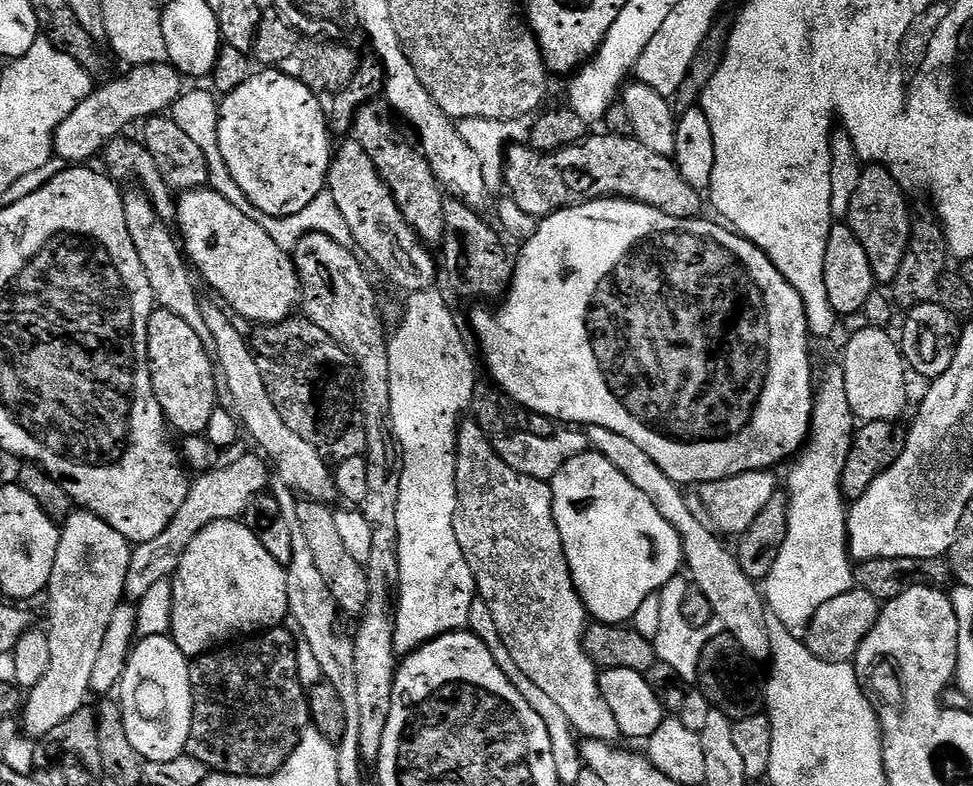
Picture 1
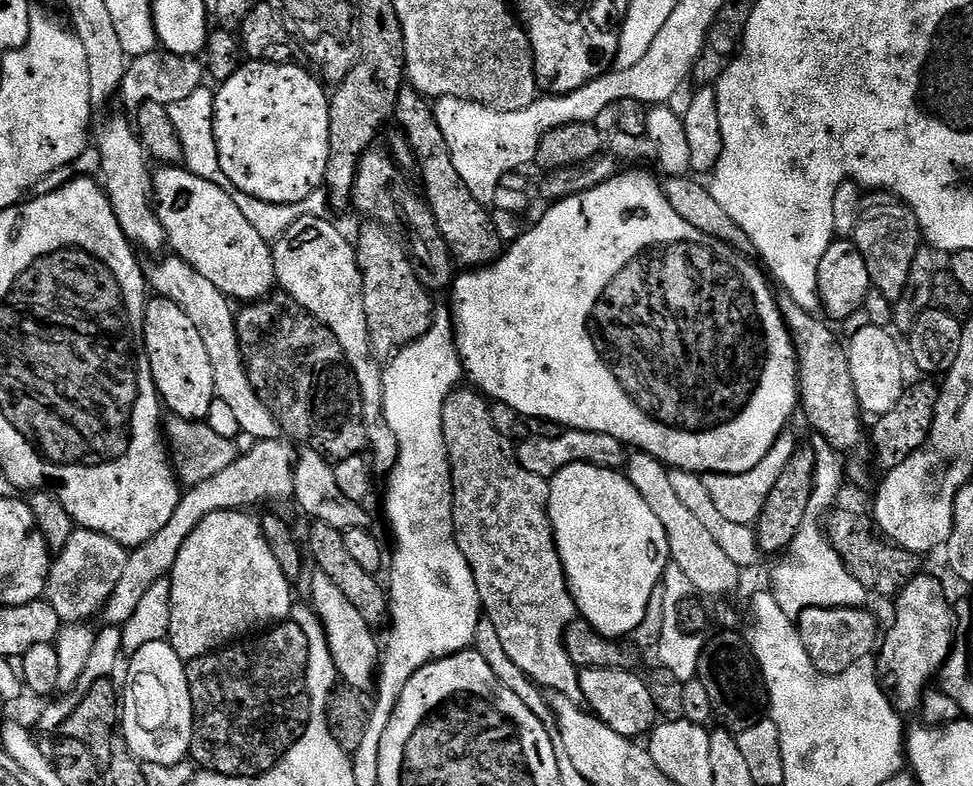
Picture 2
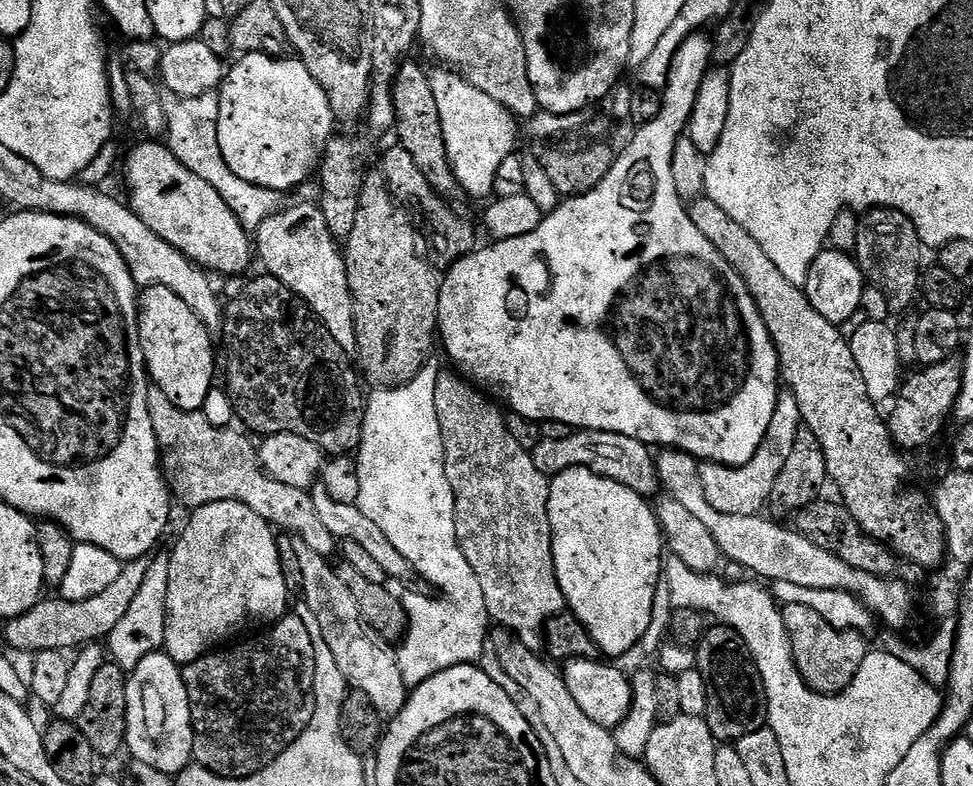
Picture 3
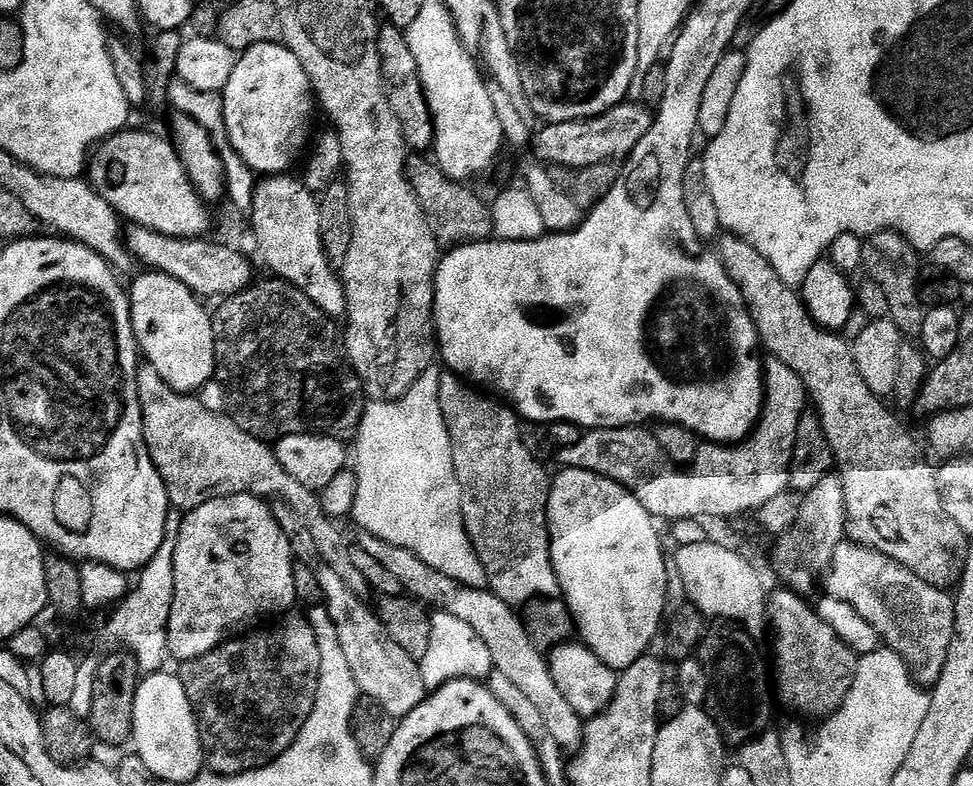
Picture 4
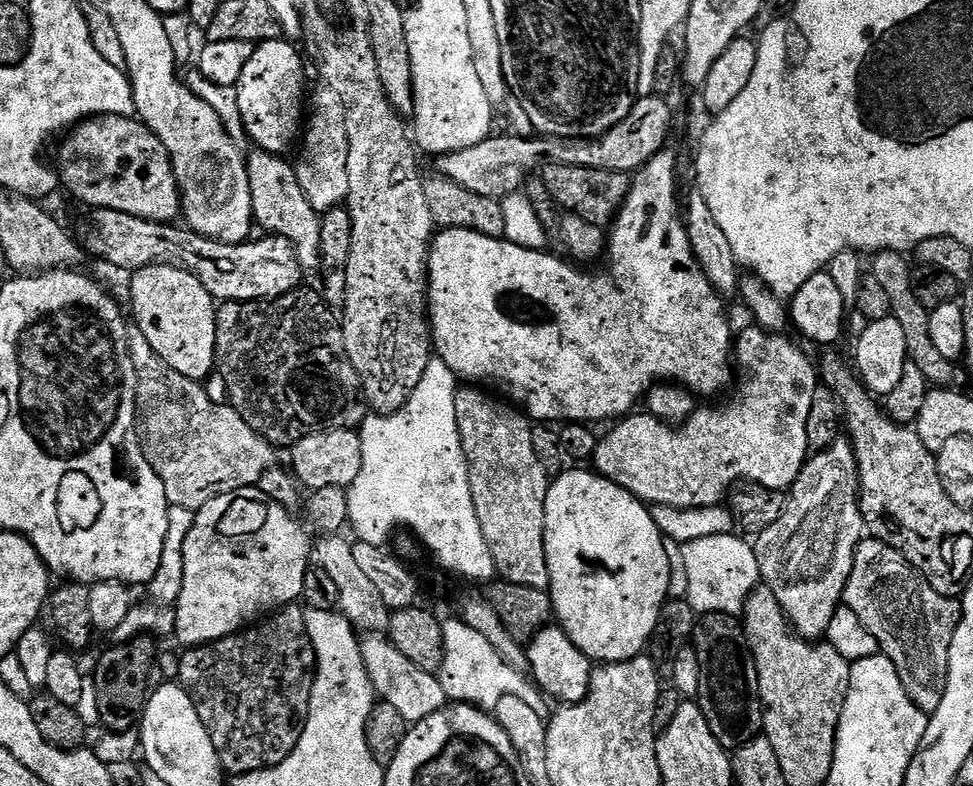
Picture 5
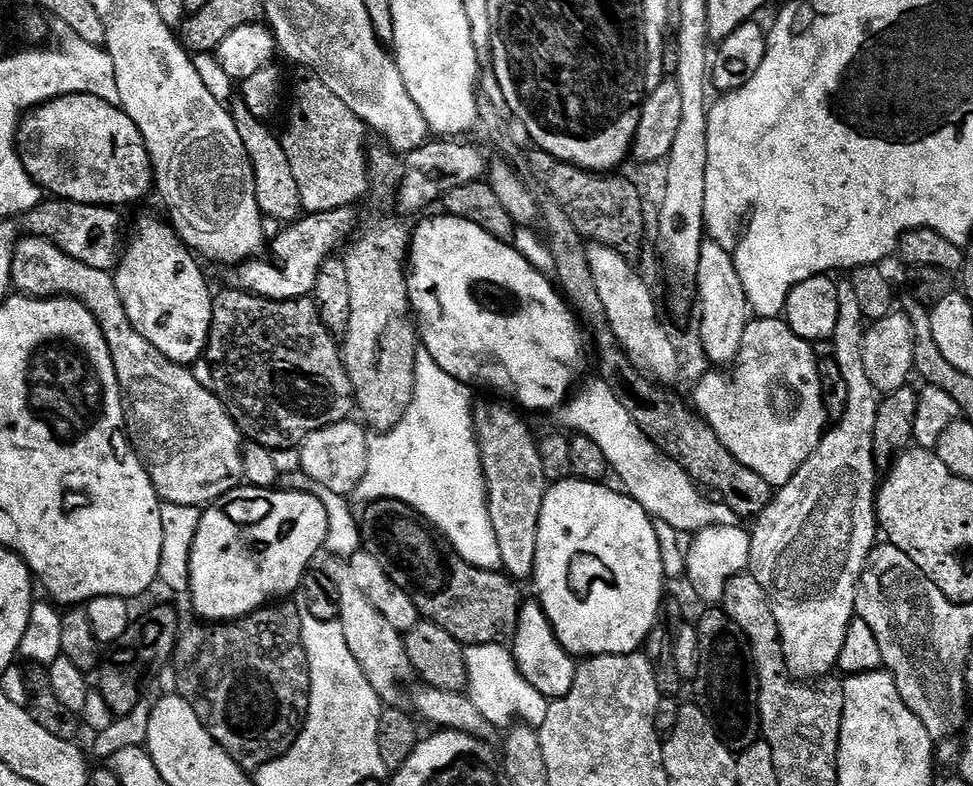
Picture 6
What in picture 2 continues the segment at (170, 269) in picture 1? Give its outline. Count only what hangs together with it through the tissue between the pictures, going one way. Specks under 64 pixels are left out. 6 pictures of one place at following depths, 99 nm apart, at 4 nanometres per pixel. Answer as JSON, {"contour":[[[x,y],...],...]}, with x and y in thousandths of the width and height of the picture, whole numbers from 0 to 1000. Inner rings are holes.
{"contour":[[[113,154],[111,164],[103,173],[102,228],[107,243],[111,246],[117,277],[121,277],[121,288],[125,288],[129,303],[135,305],[137,312],[145,317],[148,314],[152,321],[168,322],[168,316],[173,310],[173,299],[160,271],[156,243],[157,223],[157,210],[152,195],[148,192],[148,182],[144,178],[144,169],[140,167],[137,154]]]}

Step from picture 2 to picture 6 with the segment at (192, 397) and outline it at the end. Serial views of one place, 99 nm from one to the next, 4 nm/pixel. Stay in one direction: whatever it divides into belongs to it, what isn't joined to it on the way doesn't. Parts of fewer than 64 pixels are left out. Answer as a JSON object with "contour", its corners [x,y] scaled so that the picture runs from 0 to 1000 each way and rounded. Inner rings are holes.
{"contour":[[[148,275],[140,285],[140,296],[135,296],[129,314],[123,327],[123,340],[119,342],[119,363],[121,374],[125,374],[125,389],[129,389],[138,420],[154,435],[171,455],[180,463],[195,466],[211,452],[214,441],[214,426],[218,419],[219,368],[214,368],[214,356],[206,342],[207,332],[197,317],[189,312],[189,305],[172,279],[163,280],[160,275]]]}

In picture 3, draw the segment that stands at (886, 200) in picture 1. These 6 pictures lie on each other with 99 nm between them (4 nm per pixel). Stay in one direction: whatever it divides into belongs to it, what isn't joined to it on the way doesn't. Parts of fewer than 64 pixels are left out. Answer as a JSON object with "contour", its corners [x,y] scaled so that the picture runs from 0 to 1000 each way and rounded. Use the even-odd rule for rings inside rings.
{"contour":[[[899,263],[885,279],[878,330],[888,345],[891,360],[911,374],[914,398],[932,398],[936,393],[933,391],[943,382],[948,366],[946,321],[948,312],[943,293],[931,272],[920,270],[917,265]]]}

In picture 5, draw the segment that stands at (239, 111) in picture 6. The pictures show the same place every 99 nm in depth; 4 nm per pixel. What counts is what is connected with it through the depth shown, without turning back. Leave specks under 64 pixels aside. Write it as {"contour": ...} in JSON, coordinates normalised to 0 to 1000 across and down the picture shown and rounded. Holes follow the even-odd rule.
{"contour":[[[266,191],[254,195],[259,279],[266,289],[268,285],[272,290],[272,296],[298,307],[309,337],[313,342],[324,342],[329,330],[329,275],[311,246],[303,212],[292,202],[291,197]]]}

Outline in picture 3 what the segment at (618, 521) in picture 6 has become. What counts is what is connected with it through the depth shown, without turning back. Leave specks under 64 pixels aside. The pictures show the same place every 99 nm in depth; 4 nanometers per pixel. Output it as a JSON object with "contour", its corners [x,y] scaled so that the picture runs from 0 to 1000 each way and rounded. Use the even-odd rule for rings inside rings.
{"contour":[[[587,595],[586,598],[578,598],[572,606],[566,607],[563,618],[563,653],[565,654],[565,674],[567,676],[569,725],[573,730],[573,746],[578,746],[583,777],[594,785],[598,796],[602,796],[606,812],[610,812],[610,817],[617,823],[617,828],[622,836],[635,837],[639,832],[643,832],[657,817],[660,807],[664,807],[664,796],[668,796],[668,786],[672,776],[673,748],[677,743],[680,732],[680,714],[684,707],[684,688],[680,681],[678,664],[674,659],[671,642],[652,623],[647,623],[627,608],[619,608],[601,595]]]}

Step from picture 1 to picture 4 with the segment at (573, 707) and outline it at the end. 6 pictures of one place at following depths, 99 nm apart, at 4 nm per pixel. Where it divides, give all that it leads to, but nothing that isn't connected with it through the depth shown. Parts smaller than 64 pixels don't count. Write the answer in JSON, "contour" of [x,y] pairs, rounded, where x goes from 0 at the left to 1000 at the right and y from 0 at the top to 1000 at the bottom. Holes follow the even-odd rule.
{"contour":[[[468,476],[453,477],[452,515],[460,537],[467,603],[475,623],[477,673],[499,725],[502,752],[527,771],[575,760],[563,678],[565,606],[536,562],[535,531],[521,513],[482,491]]]}

